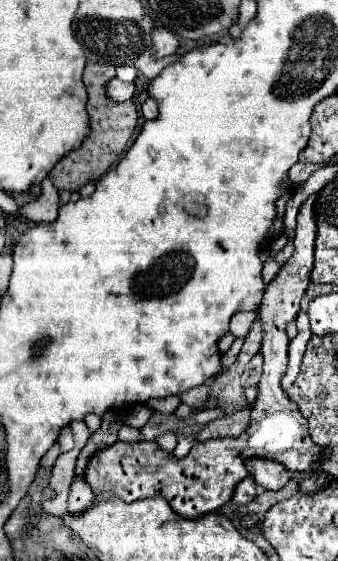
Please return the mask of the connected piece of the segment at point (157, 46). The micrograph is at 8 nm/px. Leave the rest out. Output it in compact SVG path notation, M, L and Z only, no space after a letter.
M166 28L152 30L152 54L156 58L176 54L176 50L178 50L178 38L172 32L168 32Z

